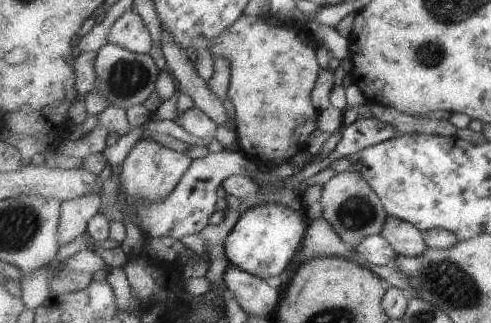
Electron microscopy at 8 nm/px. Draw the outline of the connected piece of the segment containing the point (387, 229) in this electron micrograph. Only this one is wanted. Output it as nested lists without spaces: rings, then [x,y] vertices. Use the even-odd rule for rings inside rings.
[[[388,216],[382,234],[388,239],[388,242],[392,243],[392,248],[399,255],[418,258],[429,248],[424,240],[423,231],[416,228],[414,224],[394,218],[394,216]]]

